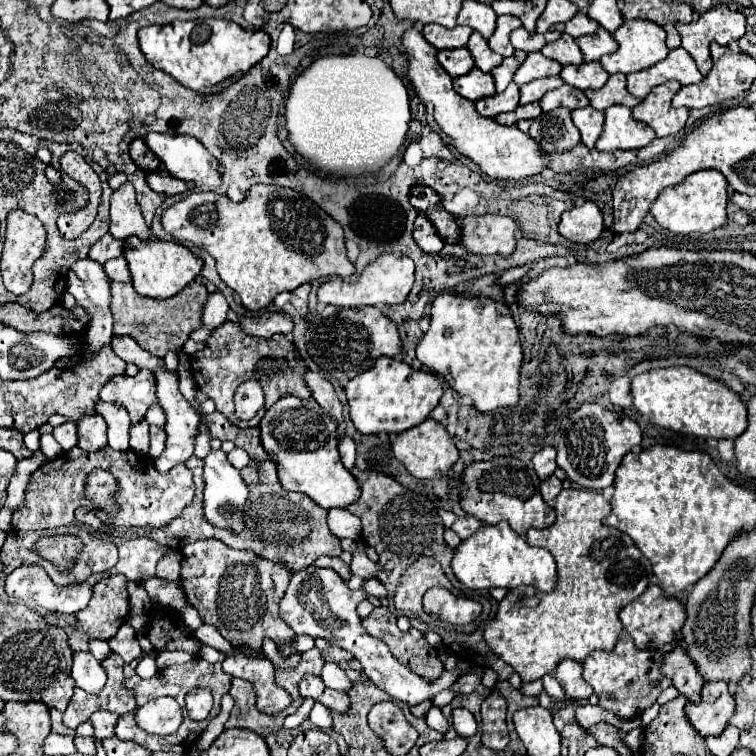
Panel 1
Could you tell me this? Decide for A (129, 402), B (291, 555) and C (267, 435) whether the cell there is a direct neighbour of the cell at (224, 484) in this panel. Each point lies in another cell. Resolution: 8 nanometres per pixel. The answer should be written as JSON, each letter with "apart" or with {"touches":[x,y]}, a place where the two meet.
{"A":"apart","B":{"touches":[244,504]},"C":"apart"}

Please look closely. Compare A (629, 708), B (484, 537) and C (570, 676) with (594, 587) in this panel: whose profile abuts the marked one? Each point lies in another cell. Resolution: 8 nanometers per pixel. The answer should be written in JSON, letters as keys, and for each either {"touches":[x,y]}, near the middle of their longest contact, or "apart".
{"A":{"touches":[603,650]},"B":{"touches":[554,561]},"C":{"touches":[566,658]}}

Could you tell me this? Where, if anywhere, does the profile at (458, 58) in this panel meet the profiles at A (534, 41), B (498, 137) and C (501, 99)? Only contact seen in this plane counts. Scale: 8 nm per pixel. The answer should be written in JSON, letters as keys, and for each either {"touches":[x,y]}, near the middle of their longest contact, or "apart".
{"A":"apart","B":{"touches":[442,66]},"C":"apart"}

